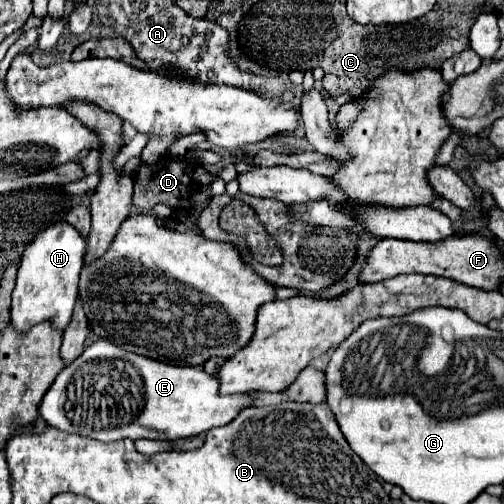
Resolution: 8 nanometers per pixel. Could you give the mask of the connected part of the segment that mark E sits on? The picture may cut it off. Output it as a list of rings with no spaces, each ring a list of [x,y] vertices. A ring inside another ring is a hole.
[[[98,339],[70,363],[70,373],[64,373],[64,377],[56,377],[52,387],[42,397],[38,413],[48,425],[56,429],[62,429],[66,433],[78,433],[98,441],[118,441],[124,437],[134,441],[136,439],[170,441],[170,439],[194,437],[206,433],[212,427],[222,427],[230,423],[246,405],[248,399],[244,395],[226,395],[226,397],[218,395],[218,379],[214,379],[206,371],[200,371],[196,367],[168,365],[156,359],[124,351],[110,341]],[[66,401],[72,403],[68,415],[66,415]]]

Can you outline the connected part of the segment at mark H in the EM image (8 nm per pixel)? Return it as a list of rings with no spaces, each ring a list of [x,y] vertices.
[[[52,223],[36,235],[36,239],[26,247],[18,267],[16,287],[12,291],[10,319],[18,331],[28,331],[40,321],[52,321],[54,327],[64,329],[72,317],[76,303],[76,287],[80,281],[80,271],[86,255],[86,239],[76,231],[76,227],[62,223]]]

